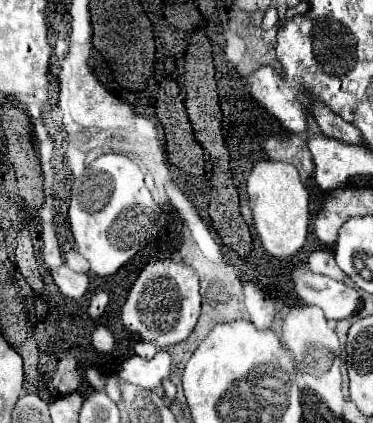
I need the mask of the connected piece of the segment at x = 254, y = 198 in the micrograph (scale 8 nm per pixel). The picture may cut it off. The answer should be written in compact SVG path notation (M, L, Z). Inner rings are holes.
M259 160L253 164L247 182L245 182L245 192L249 194L249 210L255 220L255 230L265 246L267 254L279 256L279 258L289 258L293 256L307 238L307 228L309 228L309 192L299 180L299 172L293 164L289 162L279 162L279 160ZM269 196L273 196L269 204Z

